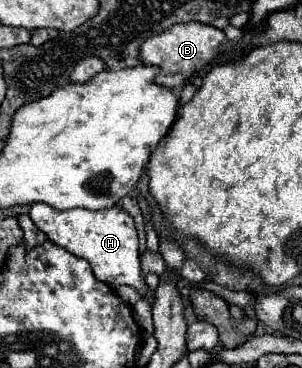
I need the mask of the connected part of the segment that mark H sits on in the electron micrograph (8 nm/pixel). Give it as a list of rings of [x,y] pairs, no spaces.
[[[33,203],[29,209],[31,221],[41,229],[49,241],[67,249],[69,253],[87,259],[93,275],[109,287],[131,285],[137,291],[153,297],[153,291],[141,279],[139,267],[139,239],[133,217],[121,207],[109,207],[101,211],[57,211],[43,203]]]

